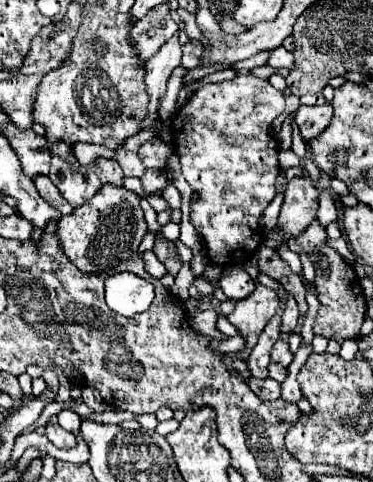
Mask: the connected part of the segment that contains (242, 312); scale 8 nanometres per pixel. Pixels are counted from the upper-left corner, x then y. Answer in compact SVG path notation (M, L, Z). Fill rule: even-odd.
M256 284L256 292L252 296L236 302L234 312L228 316L228 322L236 326L238 334L246 340L246 348L236 354L240 360L250 358L250 352L256 346L258 336L262 334L264 326L272 320L278 308L280 300L276 292L262 284Z

